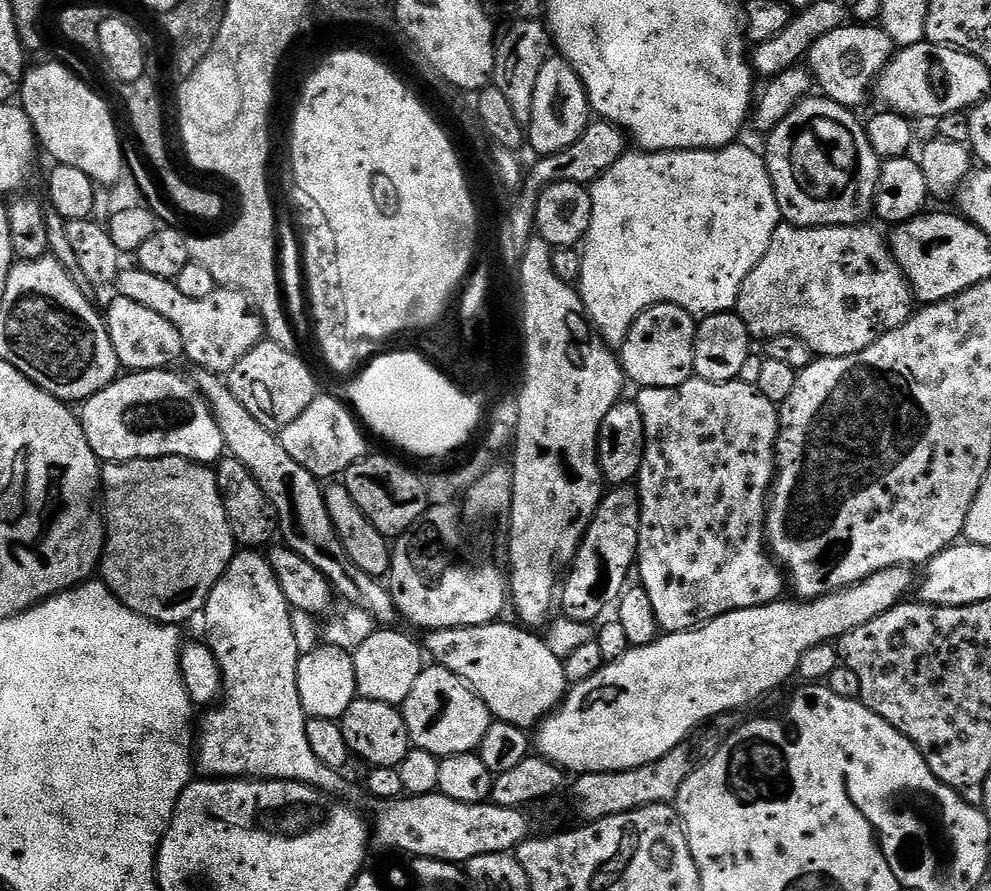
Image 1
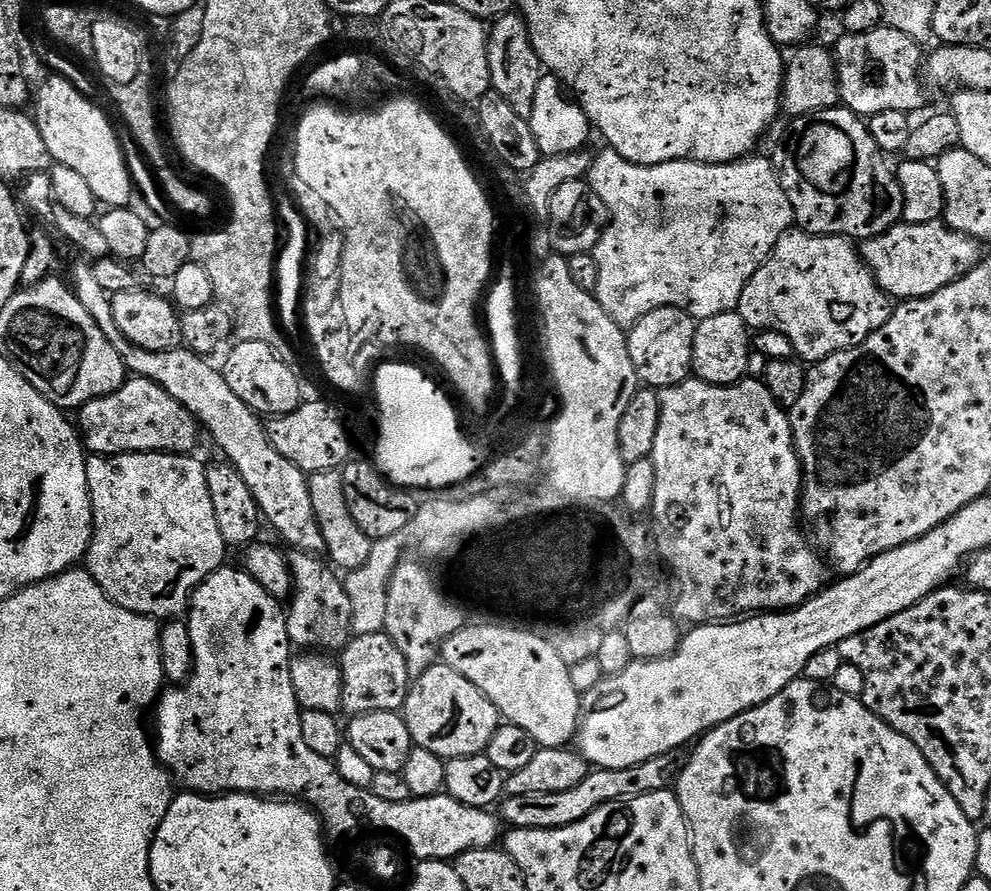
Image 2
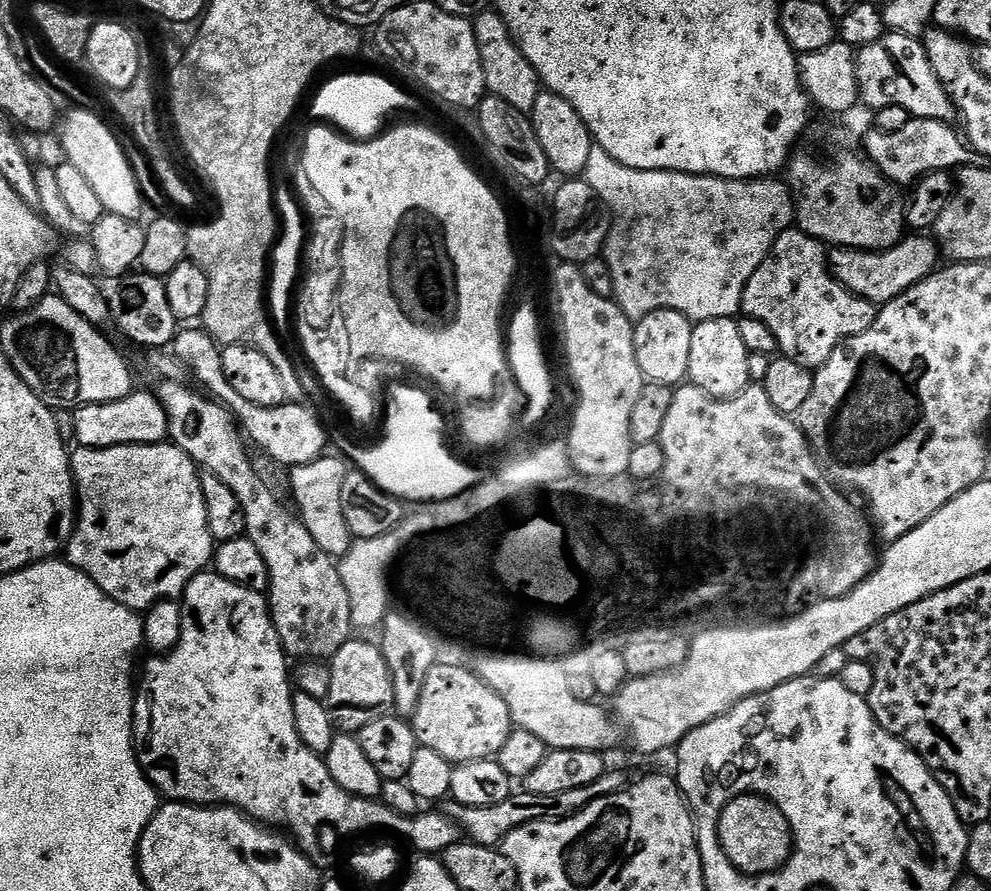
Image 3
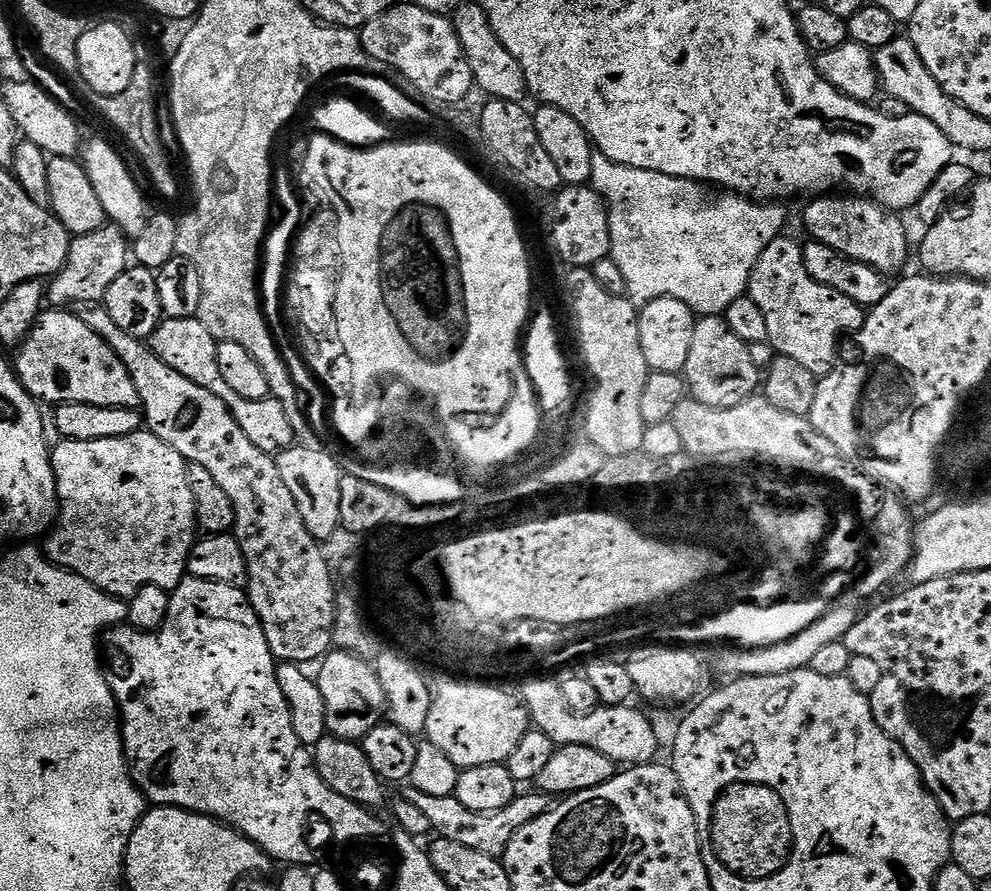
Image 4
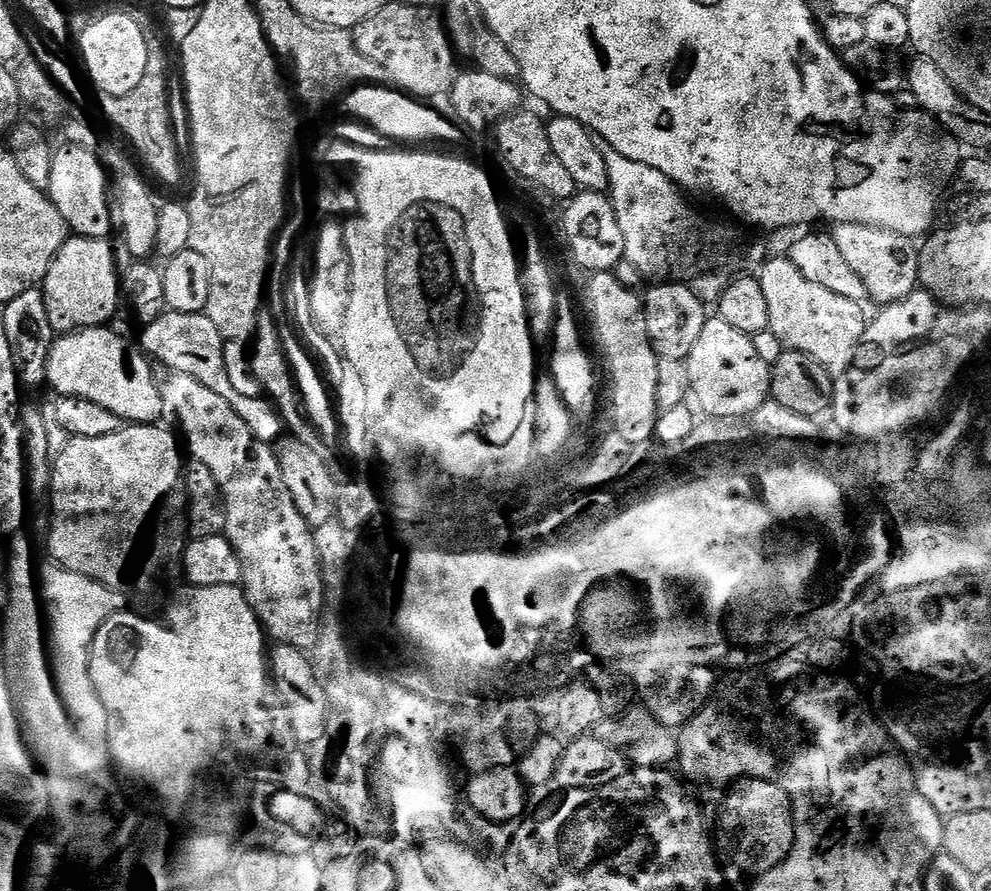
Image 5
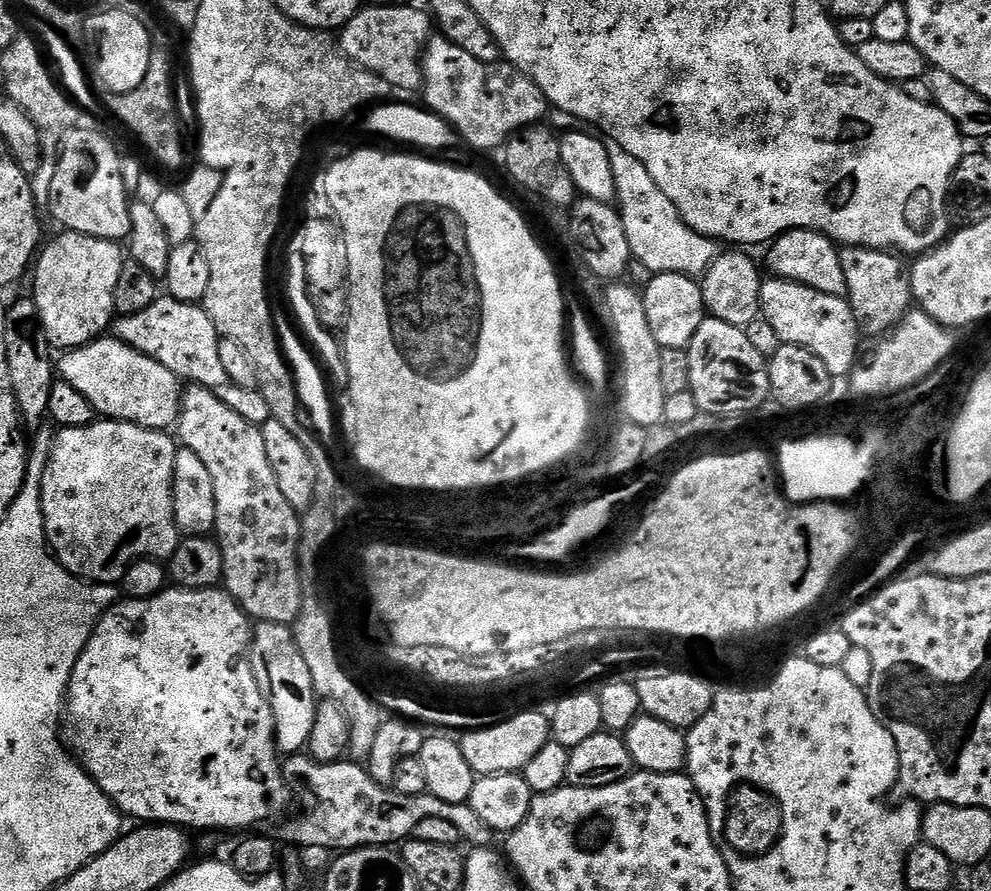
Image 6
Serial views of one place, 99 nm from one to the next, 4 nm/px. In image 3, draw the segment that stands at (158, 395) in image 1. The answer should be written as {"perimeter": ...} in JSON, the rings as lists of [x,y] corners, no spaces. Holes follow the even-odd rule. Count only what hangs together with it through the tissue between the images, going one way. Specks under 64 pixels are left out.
{"perimeter":[[[133,390],[121,400],[105,404],[82,404],[71,413],[72,432],[82,448],[109,448],[127,444],[162,444],[169,439],[168,415],[157,395]]]}

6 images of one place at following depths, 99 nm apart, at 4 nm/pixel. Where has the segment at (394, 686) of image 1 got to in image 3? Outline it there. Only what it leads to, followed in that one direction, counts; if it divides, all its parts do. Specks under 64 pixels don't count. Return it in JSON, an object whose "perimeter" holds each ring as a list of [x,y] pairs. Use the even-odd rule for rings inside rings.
{"perimeter":[[[349,638],[334,654],[328,664],[330,688],[326,697],[328,713],[337,733],[358,734],[362,726],[389,715],[395,709],[394,682],[390,678],[390,666],[375,643]]]}

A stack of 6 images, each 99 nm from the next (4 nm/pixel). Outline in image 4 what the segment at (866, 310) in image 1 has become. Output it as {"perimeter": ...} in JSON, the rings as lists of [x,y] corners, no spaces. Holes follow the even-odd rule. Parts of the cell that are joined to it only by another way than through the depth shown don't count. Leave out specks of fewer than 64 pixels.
{"perimeter":[[[788,234],[774,238],[774,242],[770,242],[766,250],[762,250],[762,258],[757,264],[752,265],[746,295],[762,309],[762,314],[766,317],[766,334],[773,353],[794,358],[794,362],[806,366],[806,370],[810,370],[817,378],[825,376],[836,367],[838,363],[836,343],[839,342],[840,335],[843,332],[849,334],[859,332],[866,315],[865,309],[850,298],[846,298],[846,294],[838,294],[838,290],[822,286],[822,282],[814,282],[814,278],[810,278],[810,270],[806,270],[801,241],[791,240]]]}

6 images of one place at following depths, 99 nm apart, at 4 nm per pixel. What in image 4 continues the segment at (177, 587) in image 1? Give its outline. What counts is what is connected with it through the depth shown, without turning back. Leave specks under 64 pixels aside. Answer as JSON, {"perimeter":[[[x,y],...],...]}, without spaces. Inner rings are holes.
{"perimeter":[[[147,430],[126,434],[122,438],[98,438],[90,442],[61,439],[59,443],[57,448],[55,445],[51,449],[52,469],[56,472],[56,488],[60,491],[60,510],[58,523],[46,536],[48,559],[59,568],[65,568],[76,576],[86,578],[86,582],[90,582],[107,596],[125,602],[131,600],[134,594],[138,594],[138,590],[142,590],[142,586],[162,586],[169,590],[177,588],[187,573],[188,559],[192,554],[192,547],[195,546],[198,539],[194,494],[190,490],[190,482],[188,481],[188,461],[182,458],[182,454],[178,454],[178,450],[174,450],[174,446],[170,446],[165,440]]]}

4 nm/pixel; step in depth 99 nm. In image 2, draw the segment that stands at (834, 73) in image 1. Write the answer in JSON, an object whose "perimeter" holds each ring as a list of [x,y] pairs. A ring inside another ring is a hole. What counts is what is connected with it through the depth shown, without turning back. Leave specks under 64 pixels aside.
{"perimeter":[[[881,26],[866,34],[844,34],[834,44],[836,57],[836,73],[840,87],[840,104],[855,112],[861,118],[869,118],[886,110],[898,110],[907,114],[915,114],[924,104],[925,81],[922,79],[922,48],[902,34],[902,30],[894,30]]]}

